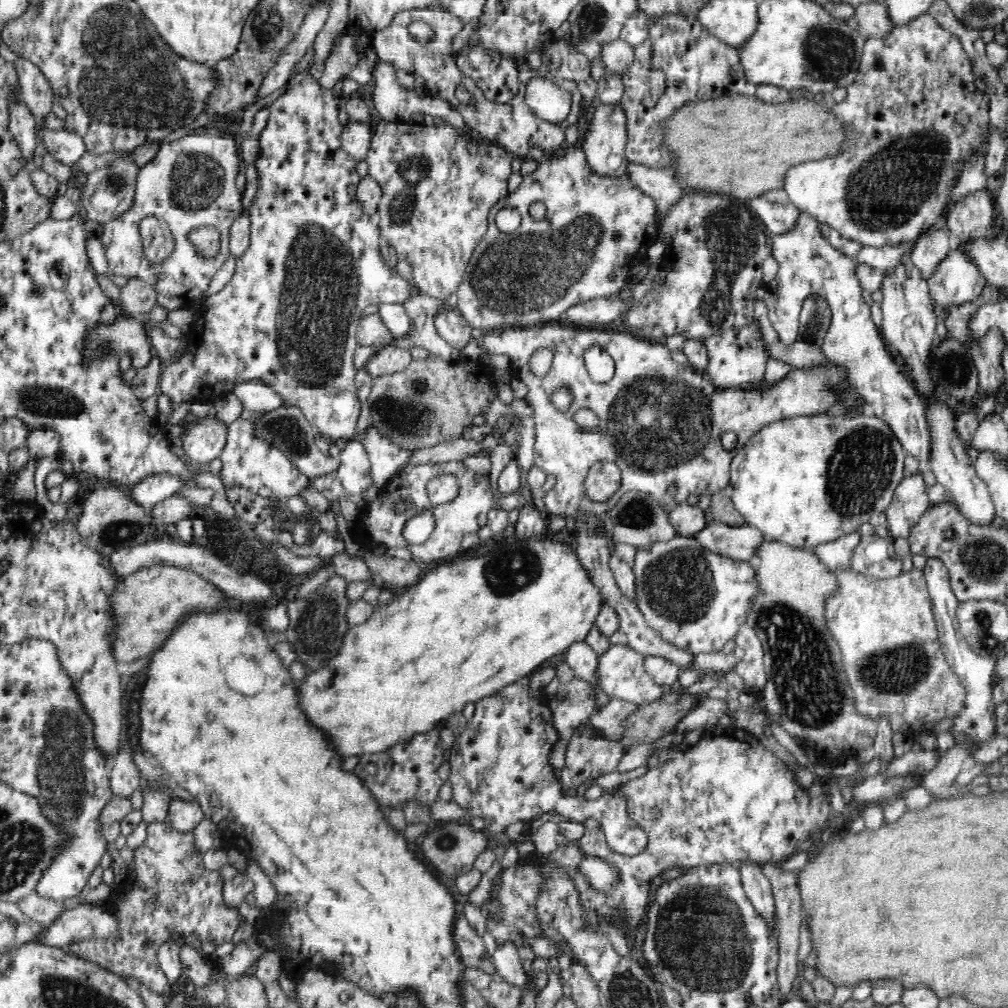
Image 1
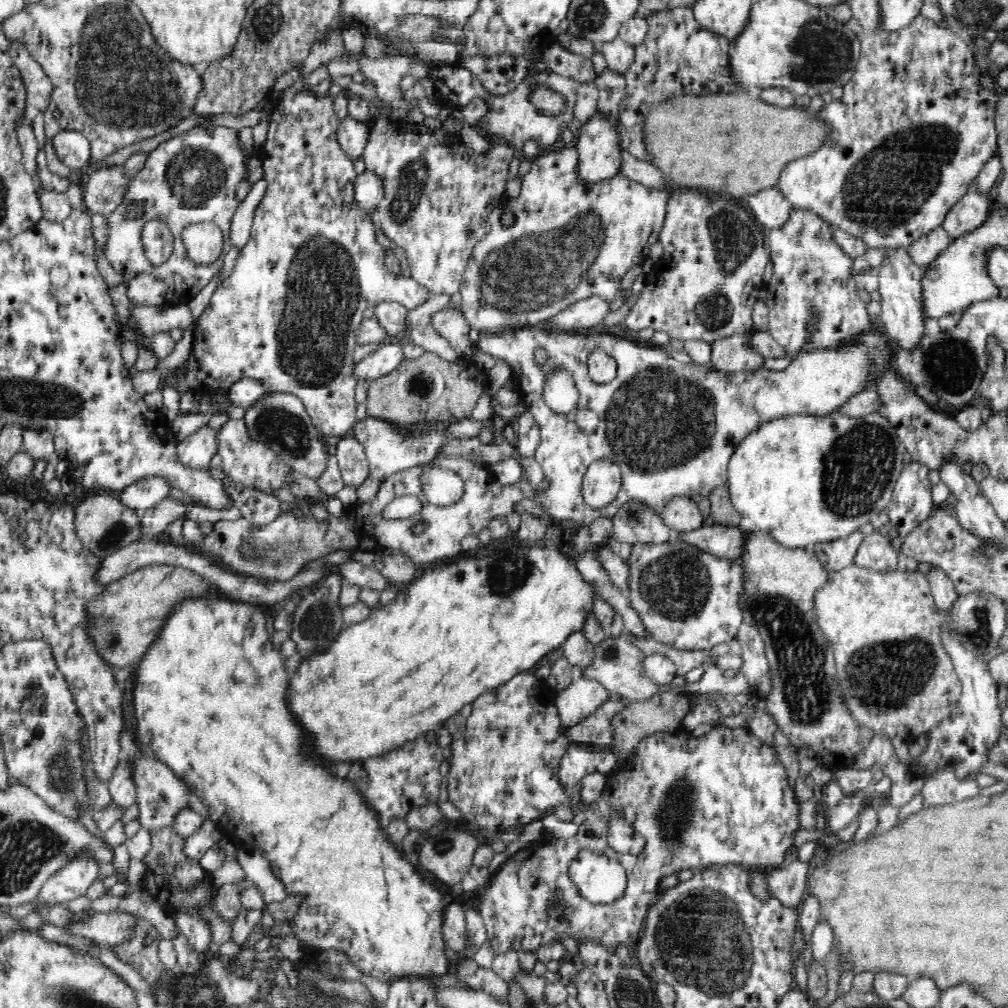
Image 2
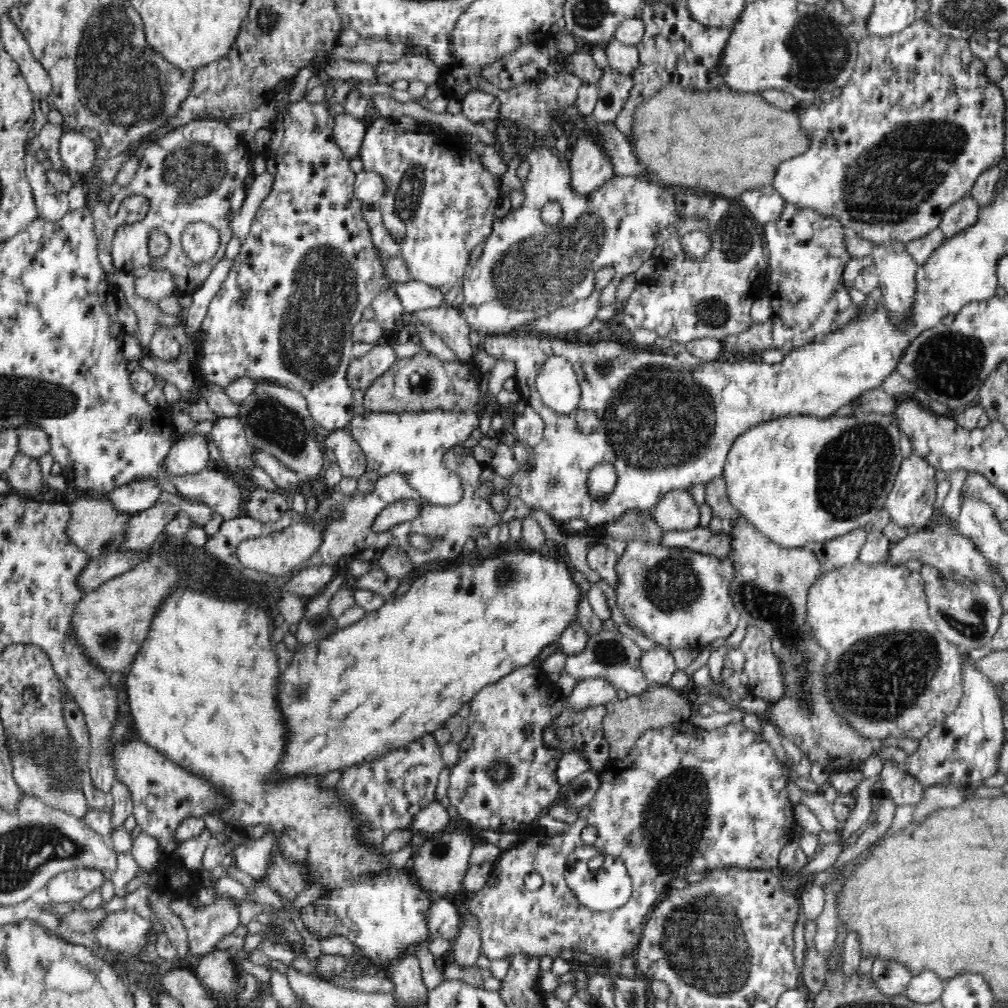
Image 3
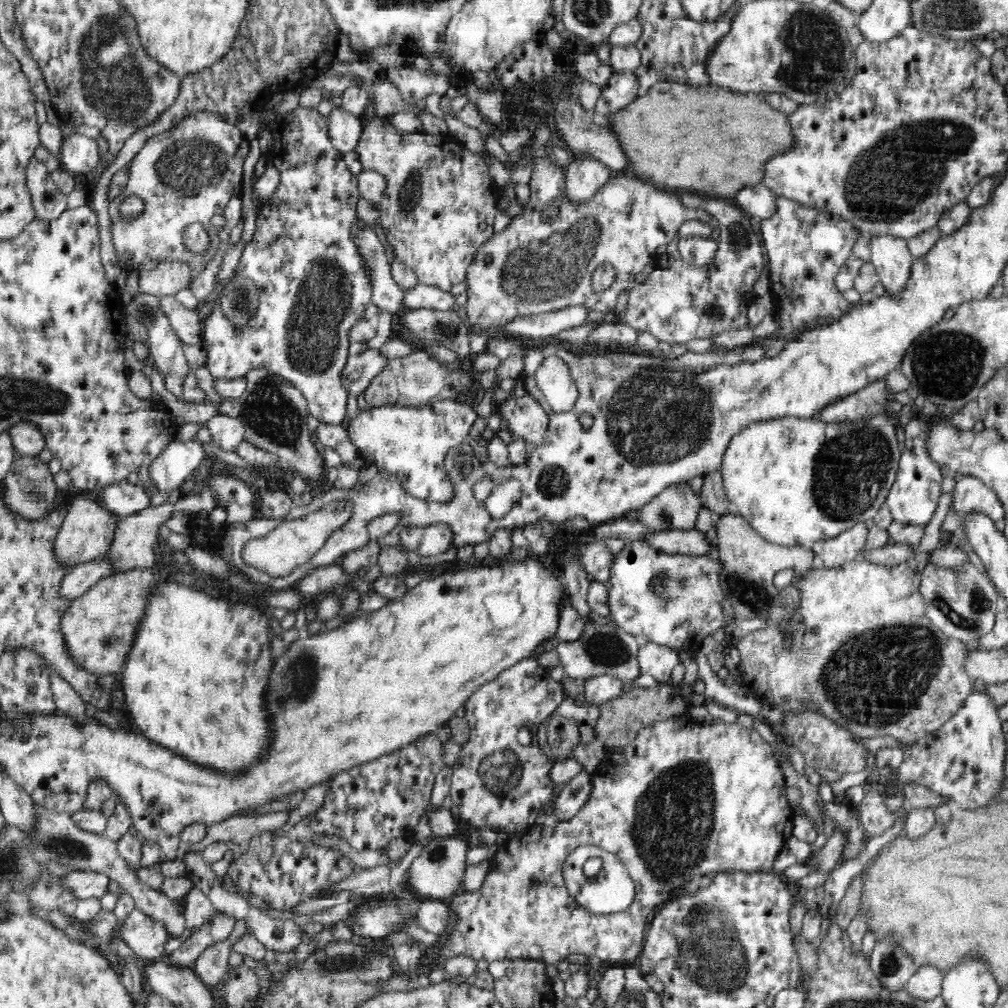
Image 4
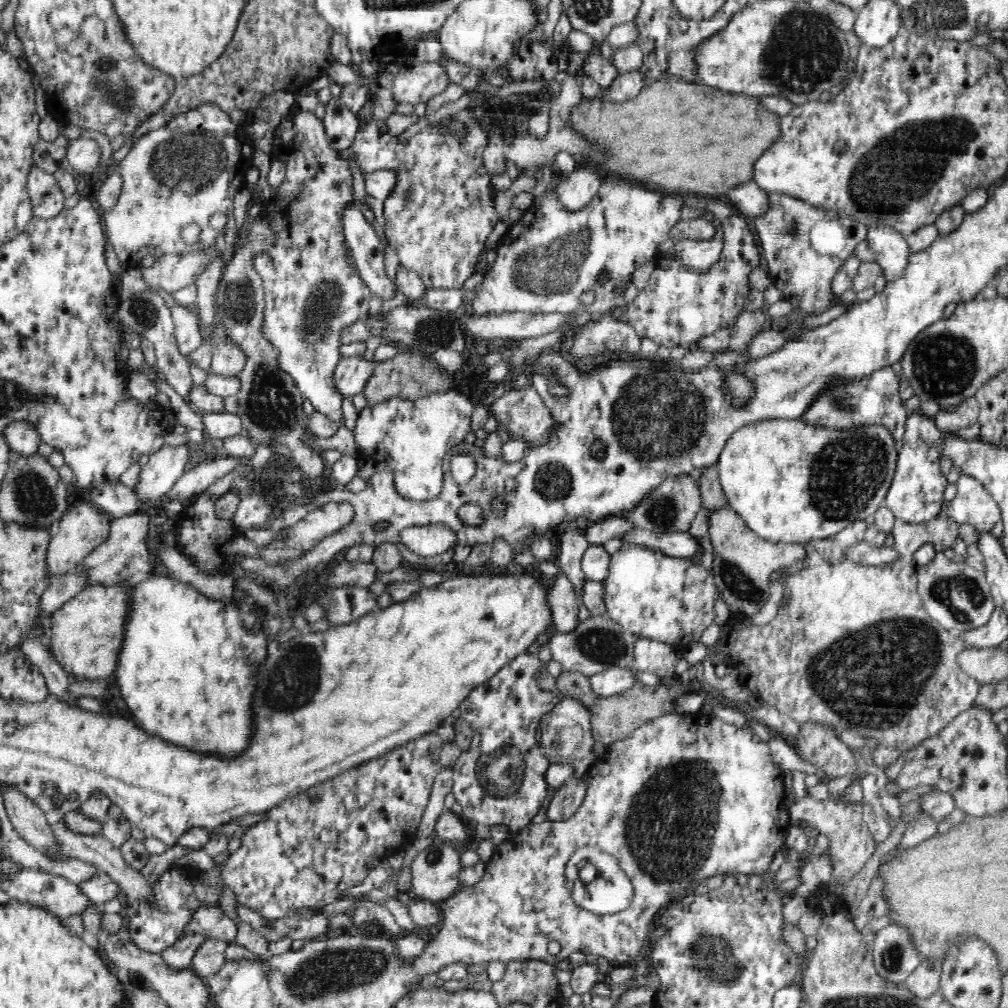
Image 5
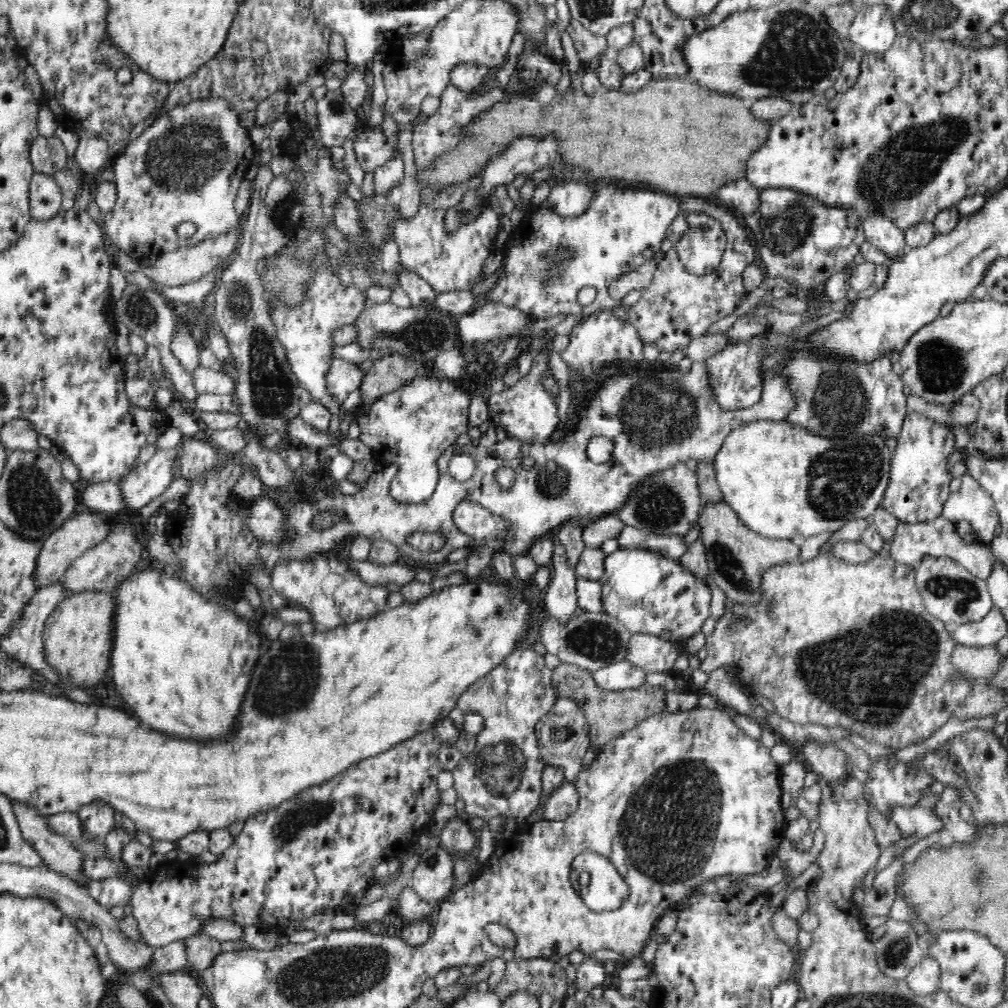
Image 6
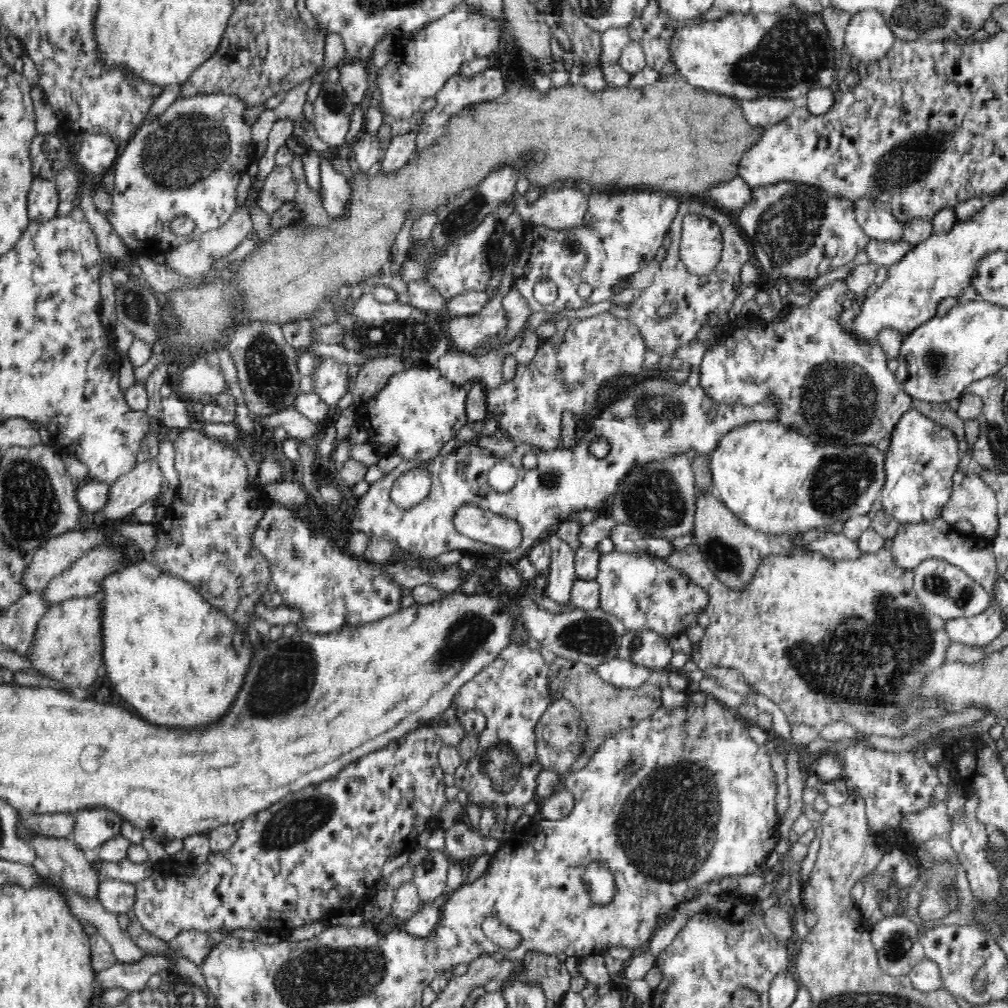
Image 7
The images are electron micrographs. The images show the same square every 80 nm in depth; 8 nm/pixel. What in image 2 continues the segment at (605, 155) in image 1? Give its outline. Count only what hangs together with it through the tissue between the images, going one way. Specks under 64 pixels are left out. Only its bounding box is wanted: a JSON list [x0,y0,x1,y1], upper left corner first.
[574,112,621,187]

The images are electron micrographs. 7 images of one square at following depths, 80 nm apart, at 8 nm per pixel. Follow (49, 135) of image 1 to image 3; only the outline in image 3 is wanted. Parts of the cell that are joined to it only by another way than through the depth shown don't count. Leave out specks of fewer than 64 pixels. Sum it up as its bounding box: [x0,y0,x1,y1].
[60,131,97,172]

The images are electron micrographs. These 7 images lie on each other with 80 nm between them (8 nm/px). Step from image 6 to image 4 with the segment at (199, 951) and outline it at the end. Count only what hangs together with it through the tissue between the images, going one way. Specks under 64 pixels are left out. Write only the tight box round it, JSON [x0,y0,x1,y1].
[192,920,247,987]

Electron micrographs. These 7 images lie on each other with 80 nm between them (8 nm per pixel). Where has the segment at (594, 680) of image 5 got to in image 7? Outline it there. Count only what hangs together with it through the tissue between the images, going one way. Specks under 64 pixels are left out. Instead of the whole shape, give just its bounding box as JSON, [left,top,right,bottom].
[597,657,652,688]

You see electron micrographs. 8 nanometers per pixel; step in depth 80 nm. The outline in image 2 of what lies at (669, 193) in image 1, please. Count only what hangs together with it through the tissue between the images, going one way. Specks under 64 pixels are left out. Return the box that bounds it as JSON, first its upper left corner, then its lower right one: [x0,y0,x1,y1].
[620,144,668,190]

